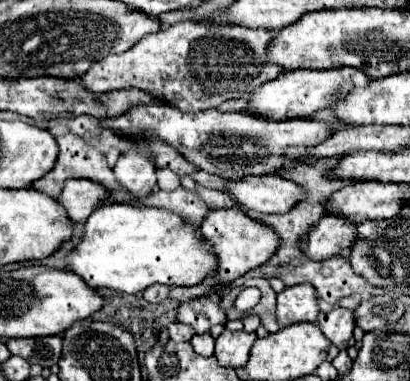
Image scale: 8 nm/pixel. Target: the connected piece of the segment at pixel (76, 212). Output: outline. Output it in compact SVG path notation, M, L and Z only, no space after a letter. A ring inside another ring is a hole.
M67 179L57 201L63 205L67 217L73 223L83 223L93 213L93 209L101 207L107 199L109 199L109 193L93 181Z

